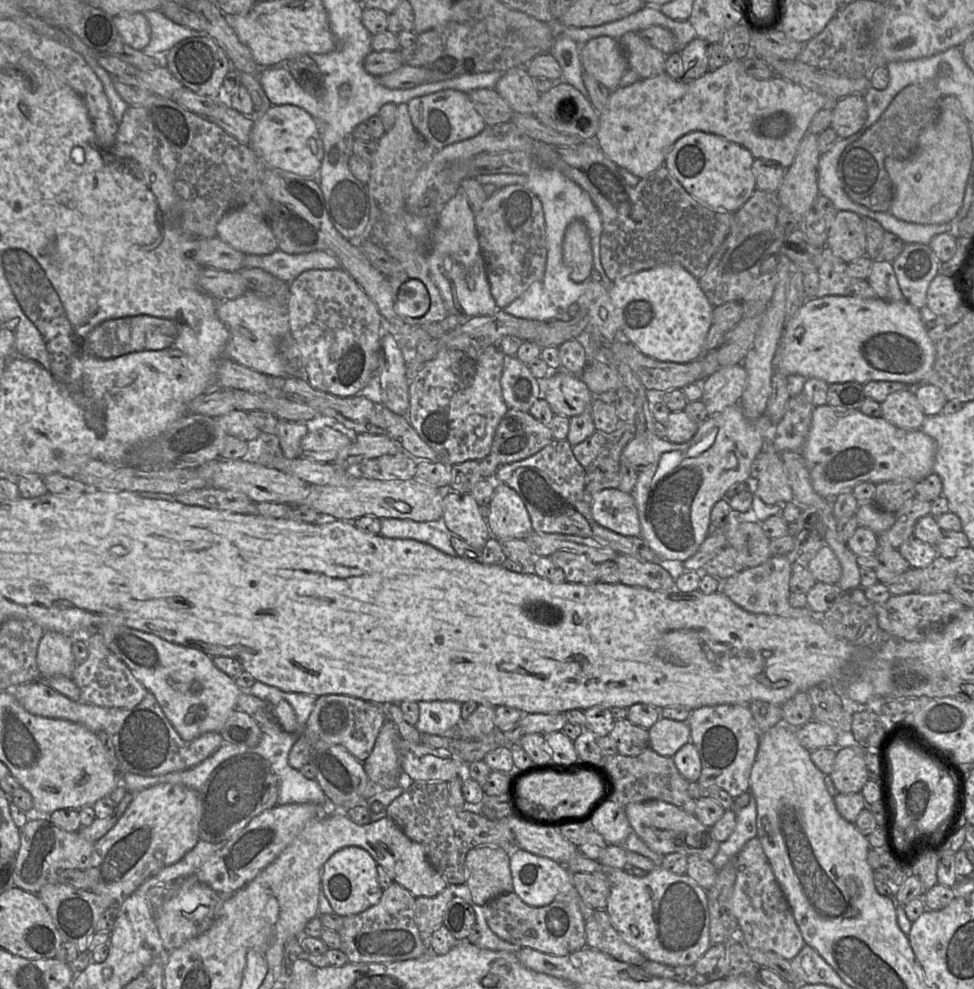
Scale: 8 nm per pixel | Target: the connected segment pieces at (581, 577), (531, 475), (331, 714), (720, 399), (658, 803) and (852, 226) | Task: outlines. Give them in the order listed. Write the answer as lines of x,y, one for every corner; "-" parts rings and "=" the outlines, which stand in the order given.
558,550
549,556
563,571
566,581
590,584
598,582
598,567
586,555
=
553,439
536,454
500,465
494,482
511,487
523,500
534,532
590,537
608,545
619,554
630,555
647,562
660,562
655,552
641,536
624,536
599,525
592,517
590,505
584,501
586,469
575,458
567,440
=
348,695
320,696
317,698
306,726
289,752
288,763
292,768
300,770
309,763
311,748
318,741
342,746
356,759
365,762
386,720
385,706
=
742,363
728,365
706,377
701,382
704,403
709,416
722,412
726,407
739,403
747,382
=
651,800
630,803
624,809
633,832
652,851
661,856
678,852
697,855
712,861
718,852
721,843
714,838
711,827
705,826
694,814
689,814
674,804
662,800
=
838,211
829,230
827,246
847,264
867,254
863,217
851,211

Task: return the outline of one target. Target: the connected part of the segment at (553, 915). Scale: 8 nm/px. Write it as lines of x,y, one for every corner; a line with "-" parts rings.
509,892
485,906
489,928
506,942
556,956
565,956
587,947
586,920
573,898
559,898
547,906
533,907
523,902
515,892

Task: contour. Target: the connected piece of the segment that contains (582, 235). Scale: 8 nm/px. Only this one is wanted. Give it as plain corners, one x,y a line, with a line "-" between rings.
582,220
572,221
565,230
563,260
573,282
582,283
589,277
593,256
588,229

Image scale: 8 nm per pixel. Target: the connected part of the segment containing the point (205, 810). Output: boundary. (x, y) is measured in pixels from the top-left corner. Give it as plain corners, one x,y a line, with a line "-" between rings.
245,753
220,764
198,790
198,836
201,841
227,842
263,811
277,805
280,778
256,753

